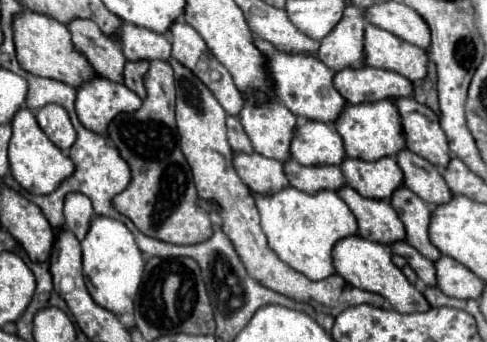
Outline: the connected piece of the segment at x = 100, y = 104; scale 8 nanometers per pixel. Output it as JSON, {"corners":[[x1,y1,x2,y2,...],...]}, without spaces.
{"corners":[[95,76,77,88,75,110,81,124,97,134,107,134,109,122,123,112,137,112,143,100,127,86]]}

